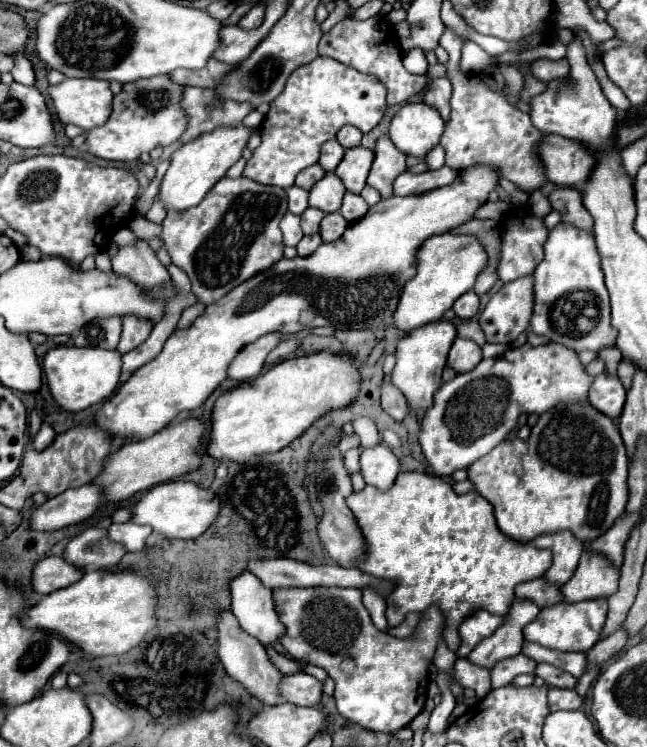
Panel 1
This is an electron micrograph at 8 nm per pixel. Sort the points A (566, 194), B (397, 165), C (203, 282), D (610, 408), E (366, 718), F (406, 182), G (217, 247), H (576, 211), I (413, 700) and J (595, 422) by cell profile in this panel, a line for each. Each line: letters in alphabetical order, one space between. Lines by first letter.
A H
B
C G
D
E I
F
J

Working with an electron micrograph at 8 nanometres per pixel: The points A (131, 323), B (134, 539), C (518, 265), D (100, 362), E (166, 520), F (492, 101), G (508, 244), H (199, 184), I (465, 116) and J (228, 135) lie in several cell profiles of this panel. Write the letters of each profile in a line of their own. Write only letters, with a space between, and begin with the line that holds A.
A
B
C G
D
E
F I
H J

